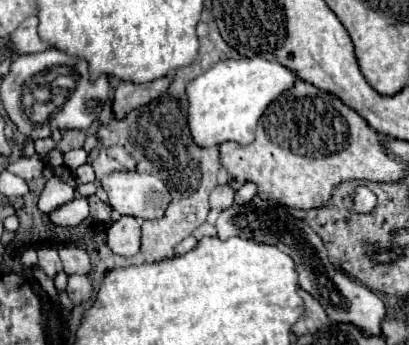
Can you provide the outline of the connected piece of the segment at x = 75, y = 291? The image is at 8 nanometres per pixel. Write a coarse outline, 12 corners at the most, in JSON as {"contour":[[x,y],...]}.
{"contour":[[70,275],[66,293],[74,305],[90,299],[92,283],[86,275]]}

